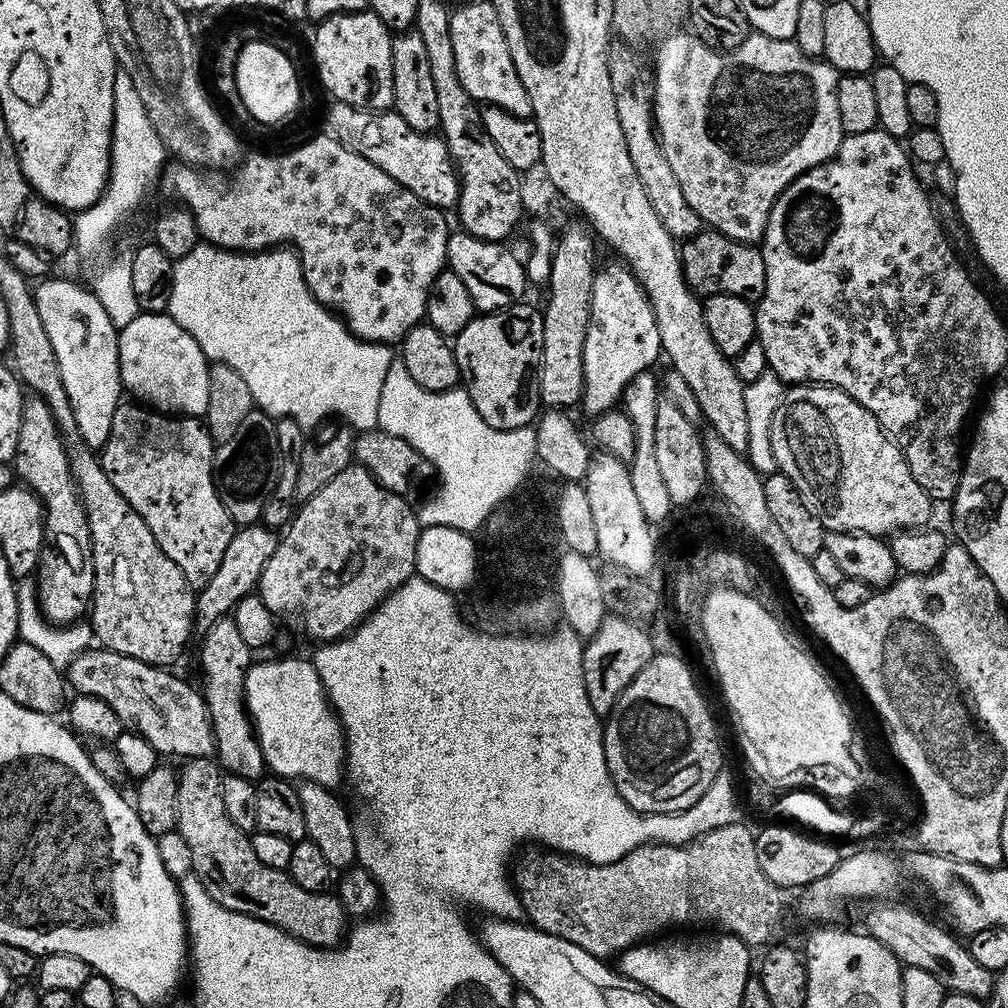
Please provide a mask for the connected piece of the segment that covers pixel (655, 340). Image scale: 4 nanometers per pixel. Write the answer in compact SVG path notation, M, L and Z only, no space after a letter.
M615 263L609 268L601 267L592 283L590 318L582 348L582 408L592 418L601 412L613 411L621 403L628 383L640 372L649 371L651 364L662 356L652 303L631 269L623 263Z

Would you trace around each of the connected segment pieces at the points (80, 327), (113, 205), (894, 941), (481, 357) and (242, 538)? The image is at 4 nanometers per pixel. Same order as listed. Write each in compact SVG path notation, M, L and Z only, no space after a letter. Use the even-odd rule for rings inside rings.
M41 279L35 285L38 314L58 358L62 386L66 386L66 398L70 398L70 410L74 410L74 422L78 422L78 434L84 445L99 450L110 436L114 410L122 402L118 331L95 292L72 280L50 279Z
M123 70L117 71L116 77L114 78L114 122L112 123L112 165L108 171L108 184L104 188L104 195L100 197L99 200L94 201L94 203L89 206L89 208L84 209L83 212L75 213L74 216L74 248L78 253L81 252L84 256L100 256L108 248L108 239L116 232L116 227L139 206L144 200L144 195L148 192L148 187L155 185L157 183L158 177L162 171L162 167L165 165L166 159L166 149L164 144L158 138L158 130L154 130L154 126L150 122L150 114L146 114L146 106L142 106L142 97L138 95L138 90L134 90L134 82L130 82L130 74L126 74Z
M872 902L867 905L869 908L864 912L862 925L867 935L882 942L882 946L886 946L886 950L890 950L890 954L894 954L894 958L898 958L904 968L919 966L921 970L934 974L934 978L938 978L938 982L942 982L948 992L970 994L983 1001L991 997L994 974L986 970L986 966L978 966L974 954L970 954L963 939L957 938L947 927L939 928L934 921L927 920L922 913L904 904L888 903L892 902Z
M528 303L477 314L454 338L462 387L482 422L494 430L529 427L542 408L536 372L540 369L544 313Z
M263 522L245 524L233 531L230 546L226 546L226 554L222 554L222 562L214 578L210 578L210 582L206 582L206 586L196 592L194 628L197 633L203 634L210 630L210 626L214 626L221 616L231 613L242 597L251 596L257 591L262 570L266 562L270 562L270 554L274 554L277 539L277 533Z

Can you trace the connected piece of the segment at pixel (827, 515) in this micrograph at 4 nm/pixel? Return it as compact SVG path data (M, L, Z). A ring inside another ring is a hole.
M828 385L789 387L774 412L769 438L777 469L790 478L805 501L815 506L827 531L853 531L881 537L893 530L924 526L931 521L928 519L932 516L934 501L922 486L918 486L914 474L910 474L910 466L900 448L881 428L874 414L842 389Z

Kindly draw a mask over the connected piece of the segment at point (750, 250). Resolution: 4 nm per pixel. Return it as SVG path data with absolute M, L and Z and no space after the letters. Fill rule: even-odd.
M701 230L685 239L680 248L680 264L689 288L701 297L721 292L755 302L764 292L766 266L759 247L743 244L741 240L731 240L715 230Z

